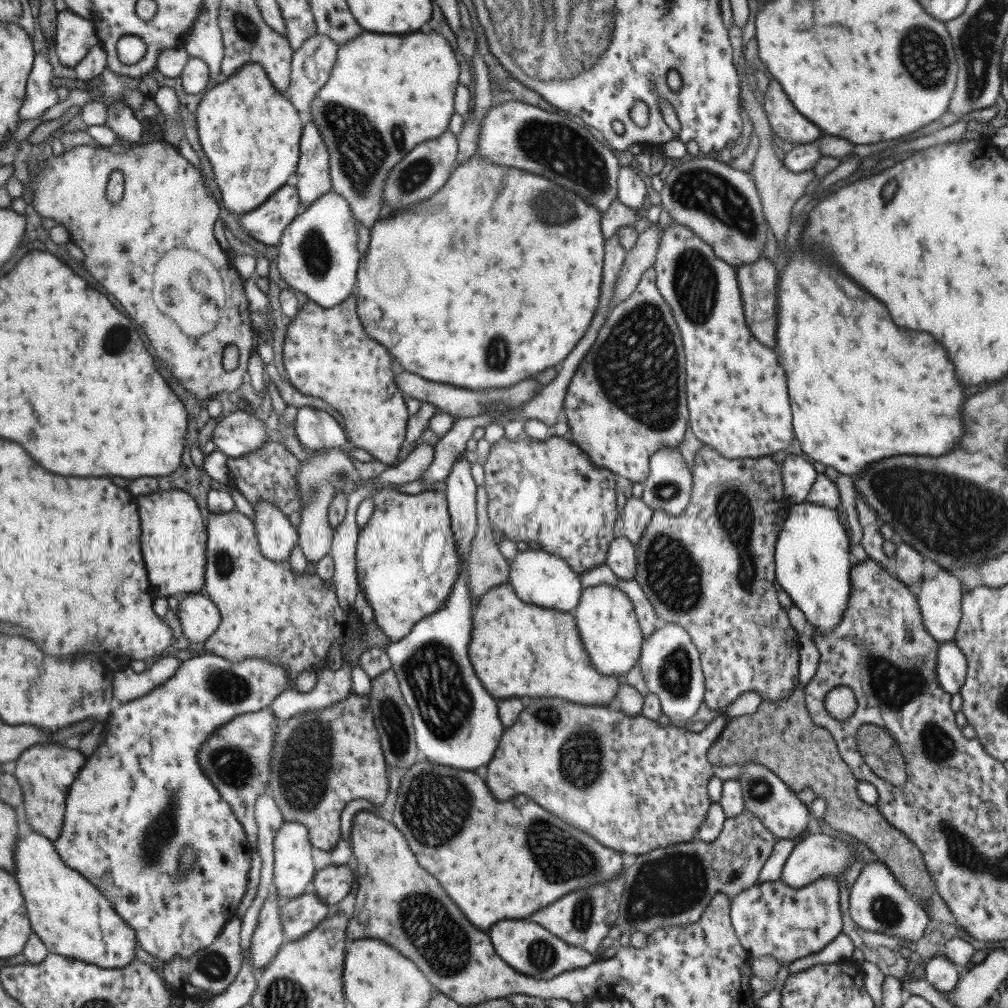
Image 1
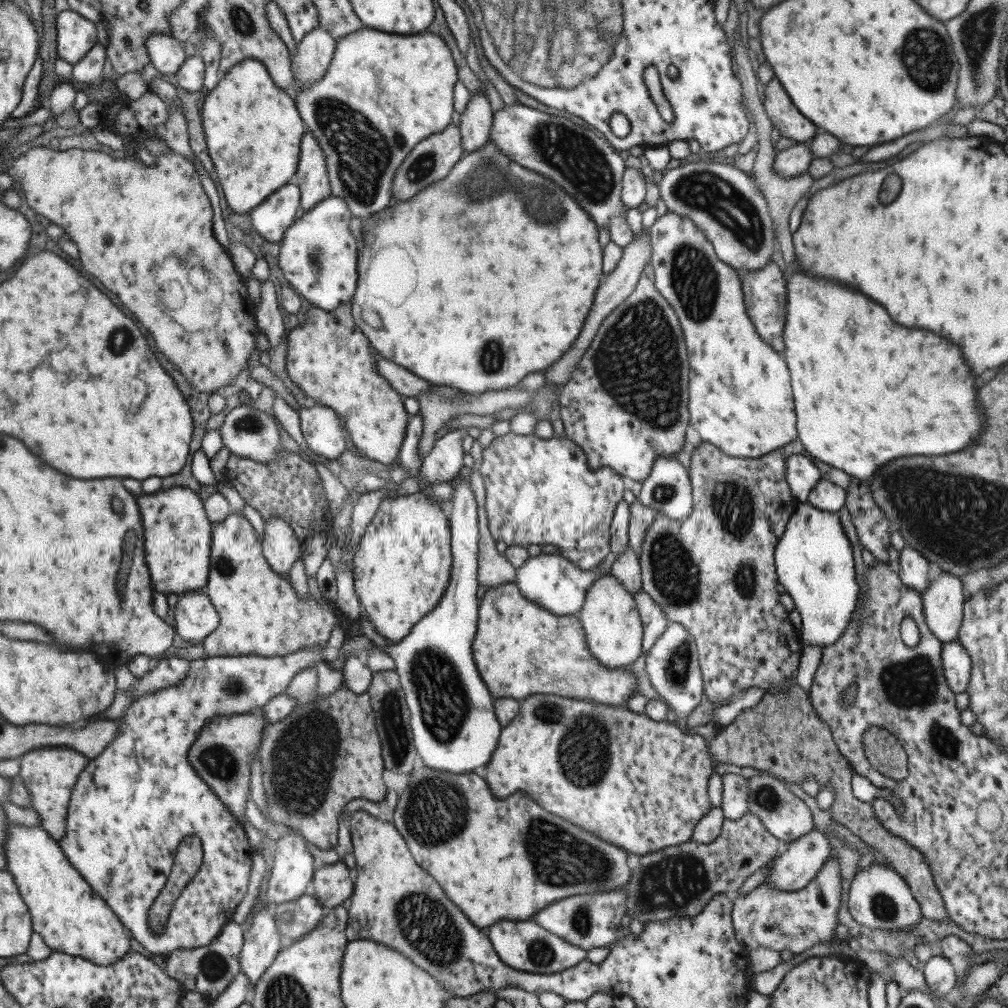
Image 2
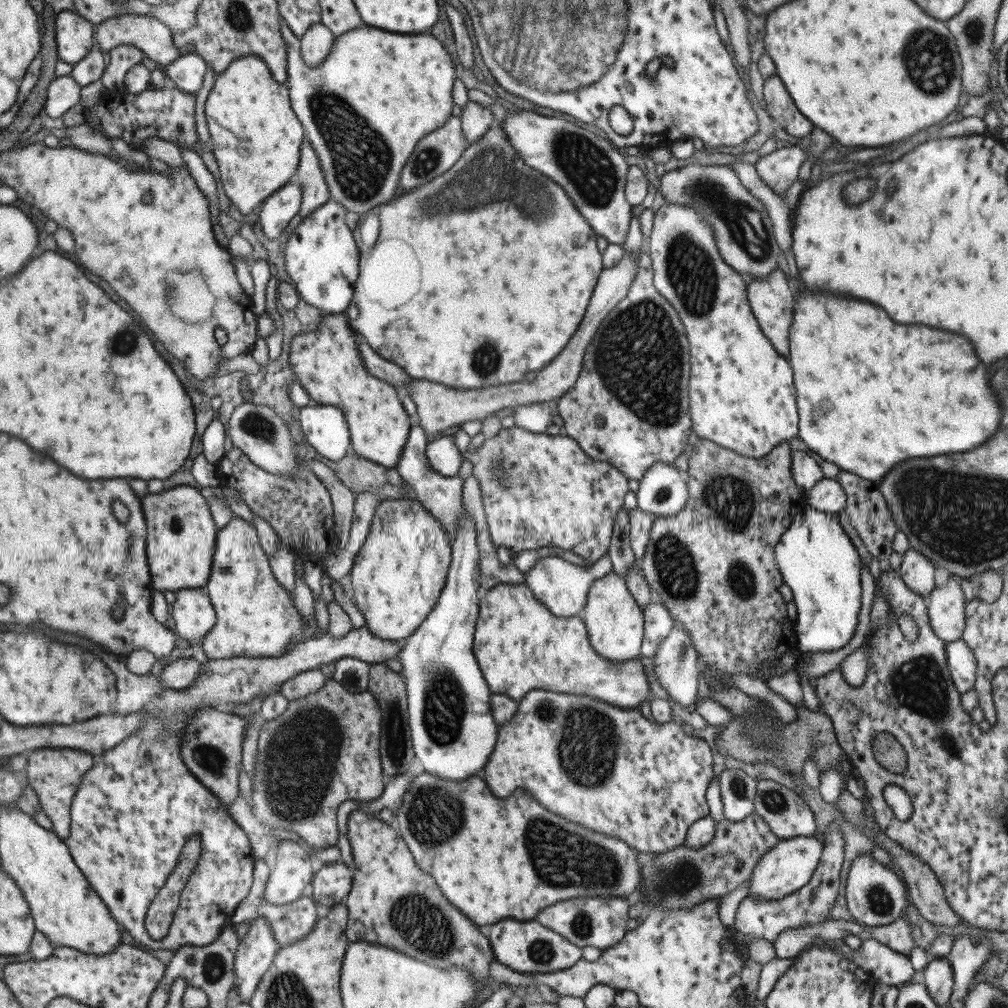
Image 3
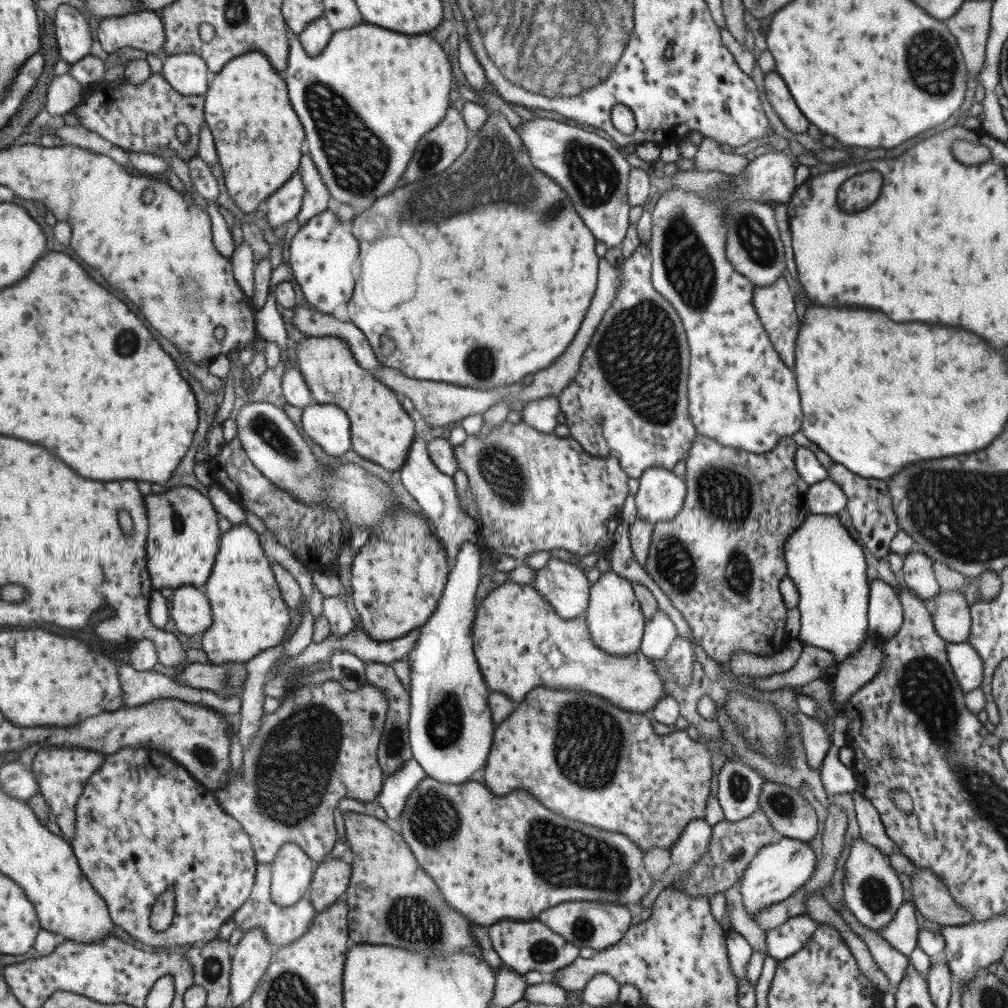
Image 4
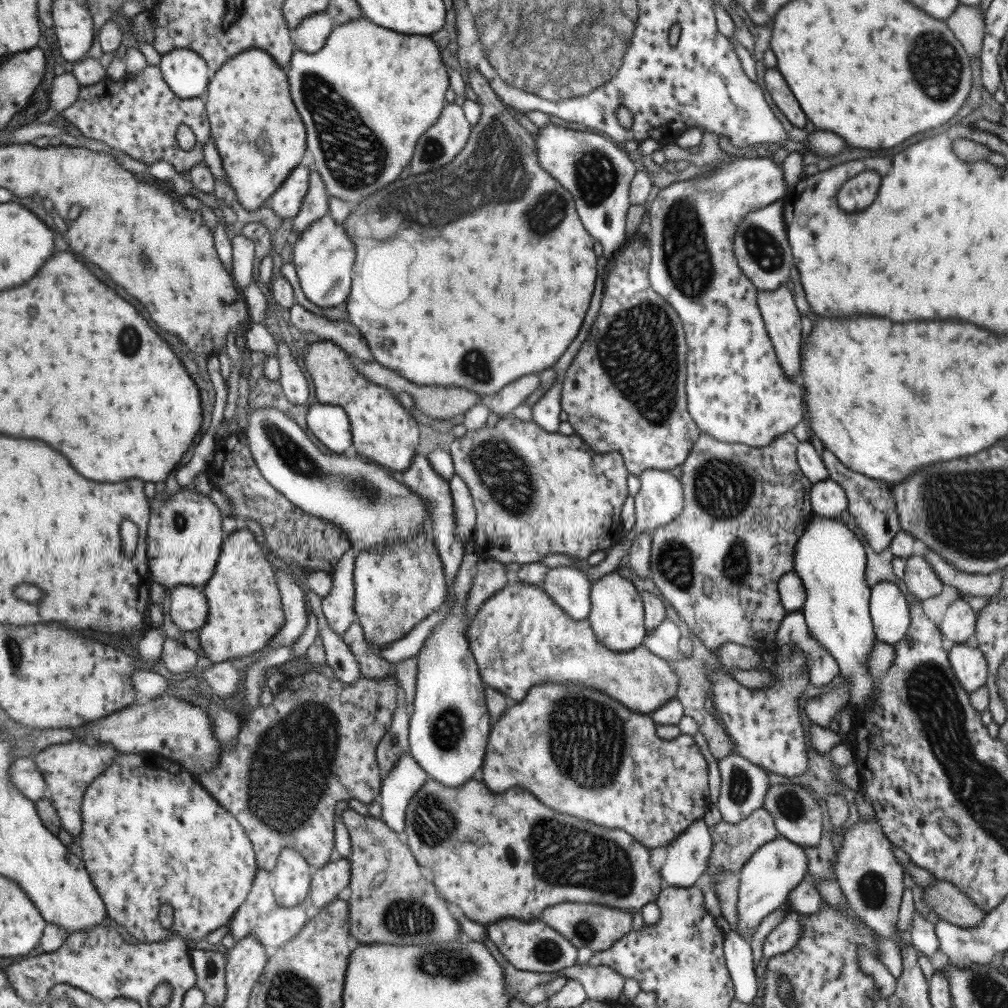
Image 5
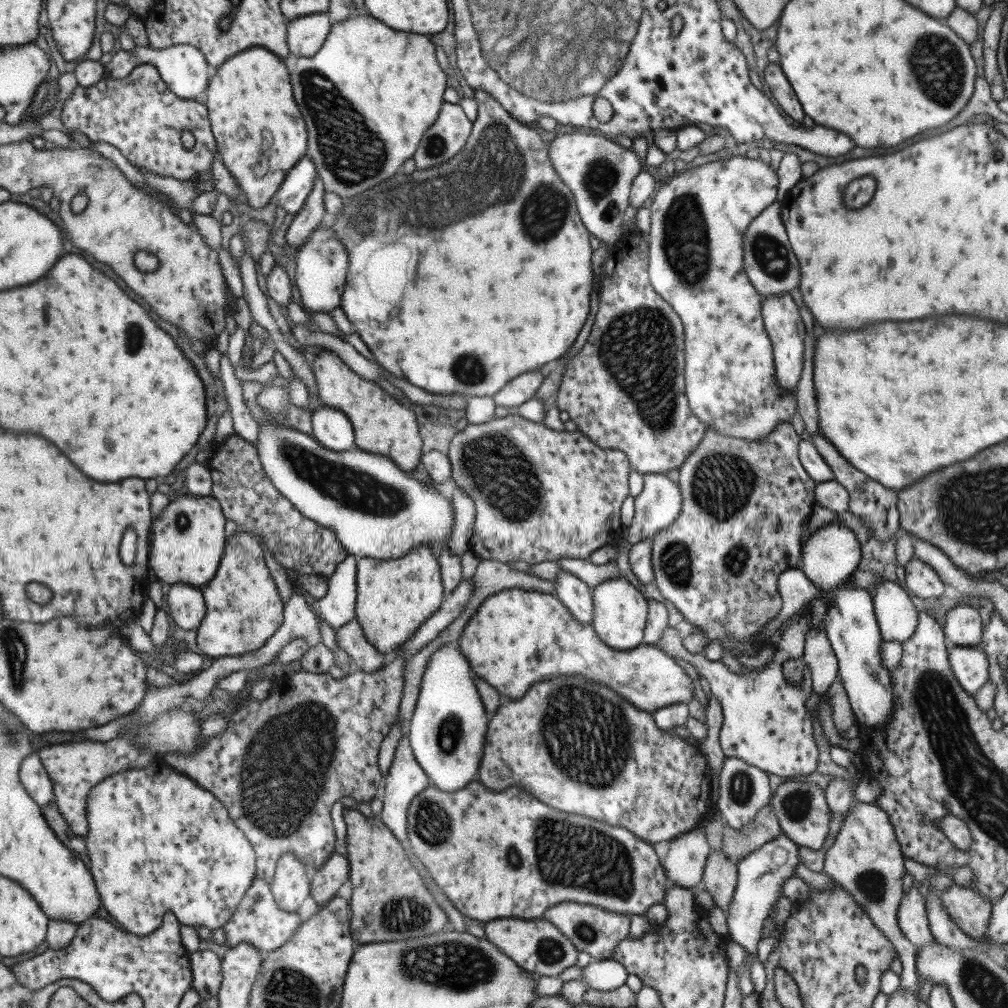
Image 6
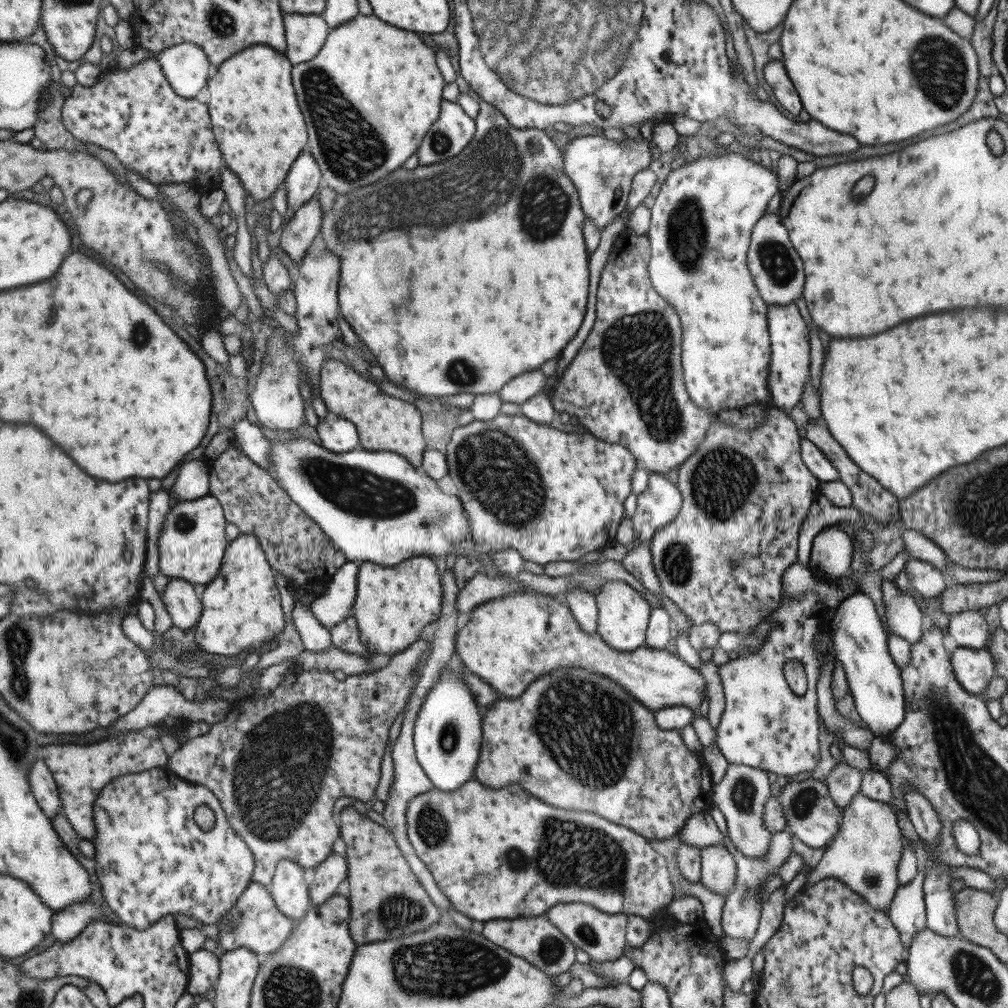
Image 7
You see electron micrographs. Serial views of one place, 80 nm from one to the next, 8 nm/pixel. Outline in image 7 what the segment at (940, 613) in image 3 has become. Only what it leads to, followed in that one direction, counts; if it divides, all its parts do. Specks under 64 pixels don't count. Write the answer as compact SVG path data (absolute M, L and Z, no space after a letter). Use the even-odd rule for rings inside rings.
M975 610L955 612L949 616L947 634L955 640L958 647L983 649L990 636L984 619Z

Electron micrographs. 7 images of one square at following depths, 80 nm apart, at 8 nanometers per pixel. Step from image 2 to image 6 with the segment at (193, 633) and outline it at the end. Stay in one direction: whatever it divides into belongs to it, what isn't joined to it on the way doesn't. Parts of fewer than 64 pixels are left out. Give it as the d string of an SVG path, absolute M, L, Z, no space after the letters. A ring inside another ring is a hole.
M185 583L170 584L167 600L171 620L176 626L183 630L196 629L199 626L205 614L201 596L201 588Z

